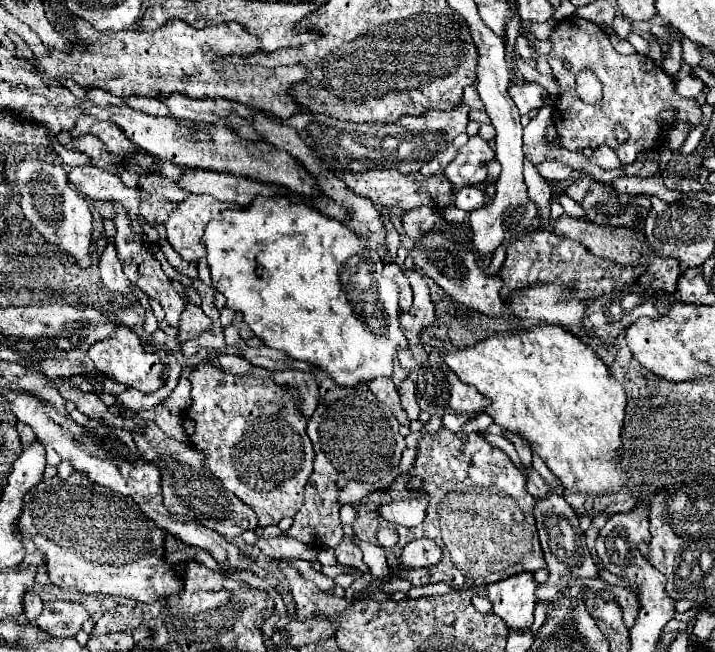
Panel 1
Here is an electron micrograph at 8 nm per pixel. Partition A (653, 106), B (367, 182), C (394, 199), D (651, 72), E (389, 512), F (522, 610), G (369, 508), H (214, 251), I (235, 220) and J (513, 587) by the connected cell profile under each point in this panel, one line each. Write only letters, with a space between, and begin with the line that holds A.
A D
B C
E
F J
G
H I

